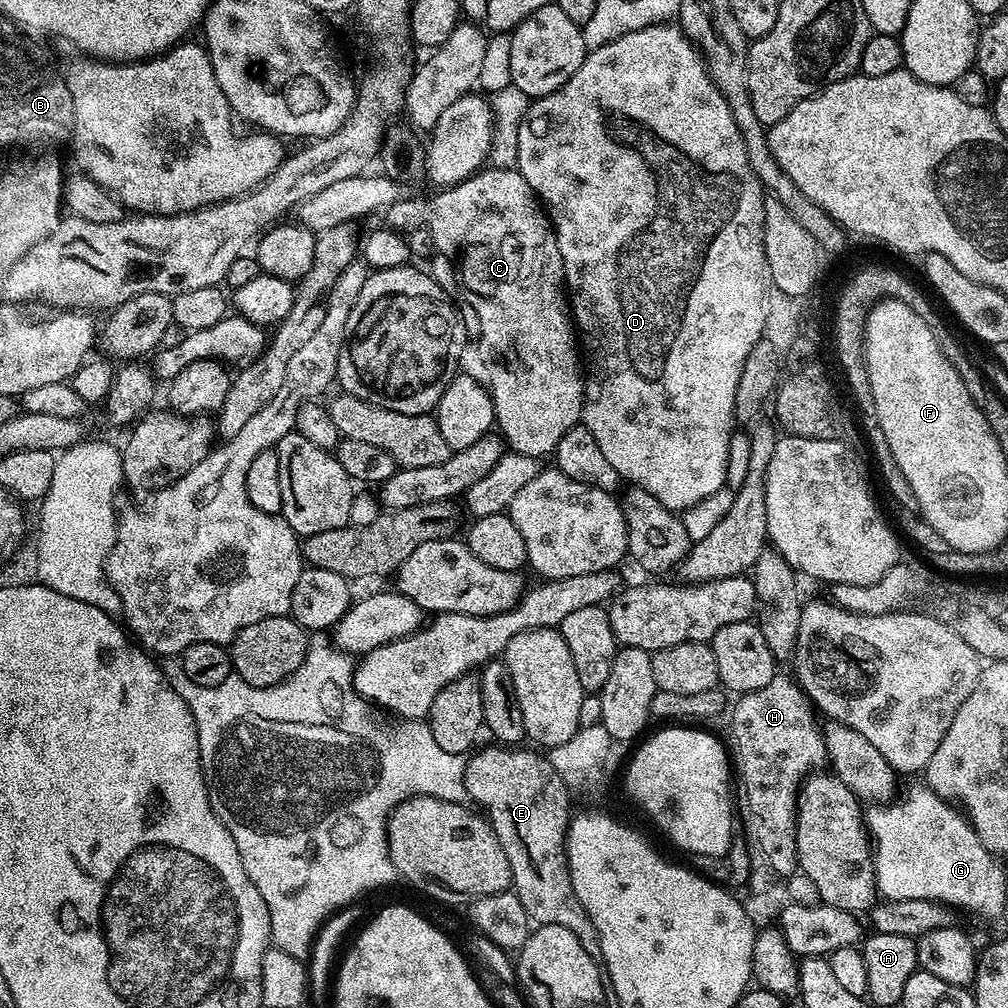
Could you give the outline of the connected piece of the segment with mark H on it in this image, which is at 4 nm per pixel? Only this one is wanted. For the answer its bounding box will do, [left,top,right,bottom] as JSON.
[728,674,828,878]

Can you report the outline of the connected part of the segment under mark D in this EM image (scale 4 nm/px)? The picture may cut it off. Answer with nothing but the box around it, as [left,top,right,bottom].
[515,22,772,514]

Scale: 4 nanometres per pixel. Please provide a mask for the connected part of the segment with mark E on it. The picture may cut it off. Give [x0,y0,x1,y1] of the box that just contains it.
[464,746,602,961]

